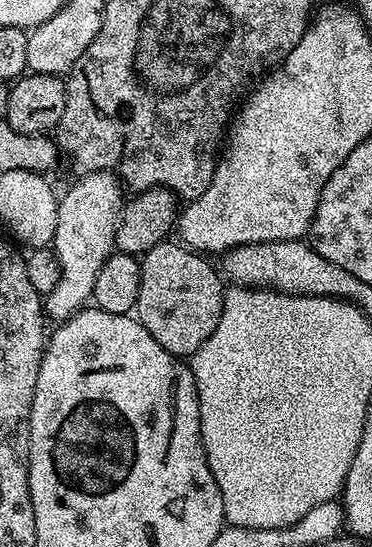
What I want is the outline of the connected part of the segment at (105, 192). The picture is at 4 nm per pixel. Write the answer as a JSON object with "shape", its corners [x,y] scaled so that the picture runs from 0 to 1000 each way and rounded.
{"shape":[[[298,314],[226,316],[185,346],[161,353],[153,369],[148,435],[137,457],[153,466],[164,506],[148,530],[118,543],[116,561],[134,587],[188,585],[242,554],[255,508],[277,494],[277,479],[309,459],[309,420],[331,378],[331,338]]]}

